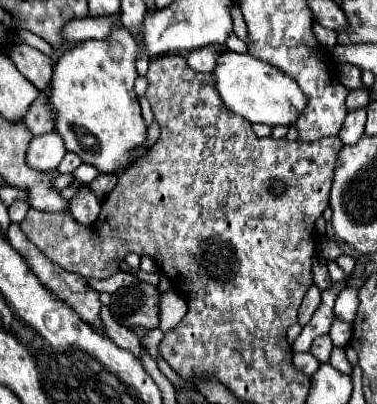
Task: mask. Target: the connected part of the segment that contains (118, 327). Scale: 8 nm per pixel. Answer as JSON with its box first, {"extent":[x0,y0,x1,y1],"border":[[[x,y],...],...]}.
{"extent":[102,306,142,358],"border":[[[102,306],[102,322],[104,322],[104,328],[106,328],[108,336],[110,336],[120,348],[126,348],[126,350],[130,350],[136,358],[140,358],[140,356],[142,356],[142,348],[140,348],[140,340],[136,338],[136,334],[130,332],[128,328],[124,328],[122,324],[116,324],[116,320],[112,322],[110,318],[112,318],[112,316],[110,316],[108,306]]]}

